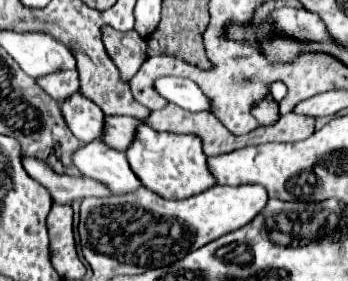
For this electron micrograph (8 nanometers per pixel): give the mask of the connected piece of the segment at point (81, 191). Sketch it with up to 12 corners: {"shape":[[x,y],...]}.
{"shape":[[22,158],[26,172],[58,204],[76,198],[112,196],[92,178],[52,172],[38,158]]}

